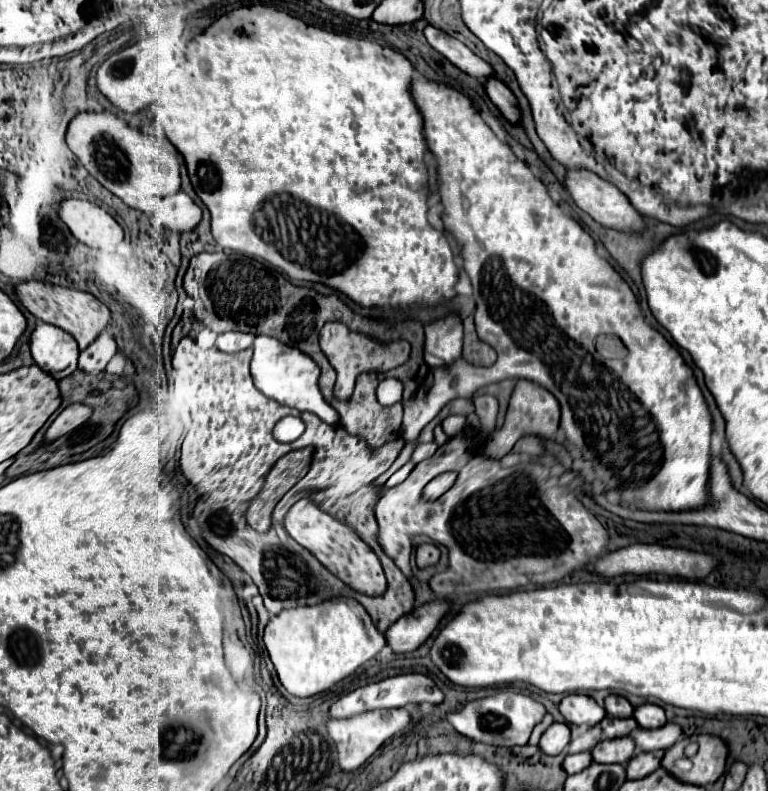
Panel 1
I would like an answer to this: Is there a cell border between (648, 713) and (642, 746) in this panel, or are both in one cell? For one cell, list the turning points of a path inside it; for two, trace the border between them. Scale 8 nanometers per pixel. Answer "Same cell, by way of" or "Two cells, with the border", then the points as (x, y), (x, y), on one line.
Two cells, with the border (640, 728), (662, 728), (665, 724), (668, 724), (668, 721), (670, 719)

